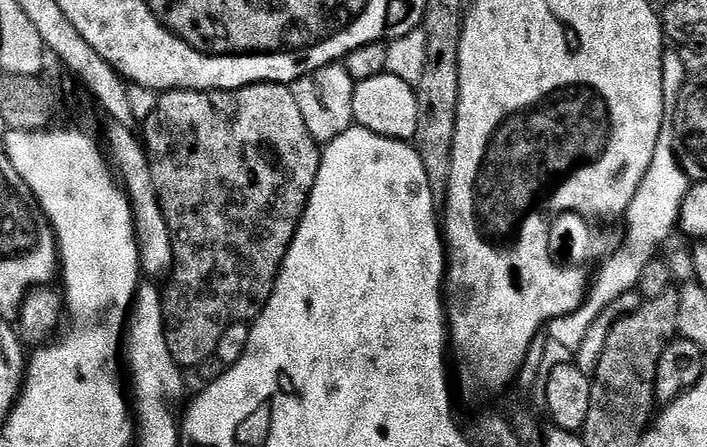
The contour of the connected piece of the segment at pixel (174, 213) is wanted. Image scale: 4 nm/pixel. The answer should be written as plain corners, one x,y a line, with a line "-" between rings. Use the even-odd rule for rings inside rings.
247,84
244,88
235,88
234,90
226,90
225,92
195,92
189,88
174,88
170,92
165,92
159,97
160,101
152,108
152,113
144,120
144,132
142,131
142,143
144,151
148,154
148,161
150,162
150,170
154,178
154,186
160,195
160,205
164,211
164,217
168,223
170,230
170,238
173,244
173,266
170,273
170,279
167,281
168,292
166,288
166,295
163,297
164,301
164,337
168,343
168,349
172,355
172,360
175,364
180,365
181,369
189,370
188,368
196,368
199,364
204,364
209,359
210,361
215,357
216,347
218,341
222,338
222,334
226,334
226,330
230,330
230,326
235,324
243,324
245,322
255,321
259,316
261,310
266,306
266,302
270,298
270,294
276,285
276,278
280,275
280,267
284,265
286,254
290,250
292,240
296,236
296,231
300,225
300,219
304,216
304,211
308,205
310,194
314,190
314,182
318,178
318,170
320,169
320,157
322,155
321,145
317,144
316,139
310,134
310,130
306,130
306,122
302,119
302,110
298,110
298,102
294,102
294,94
291,87
282,84

